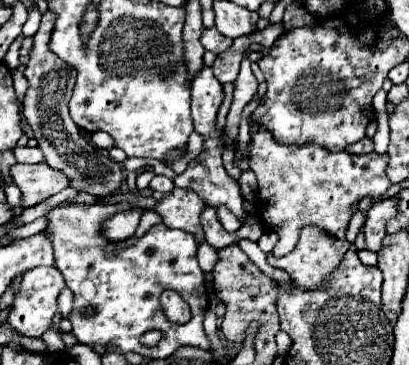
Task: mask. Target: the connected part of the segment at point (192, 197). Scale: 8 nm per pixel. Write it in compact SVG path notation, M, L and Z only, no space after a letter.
M173 189L167 193L155 211L163 217L163 223L171 229L183 229L195 235L197 243L205 239L201 223L199 223L199 213L205 207L205 201L195 195L191 189Z

